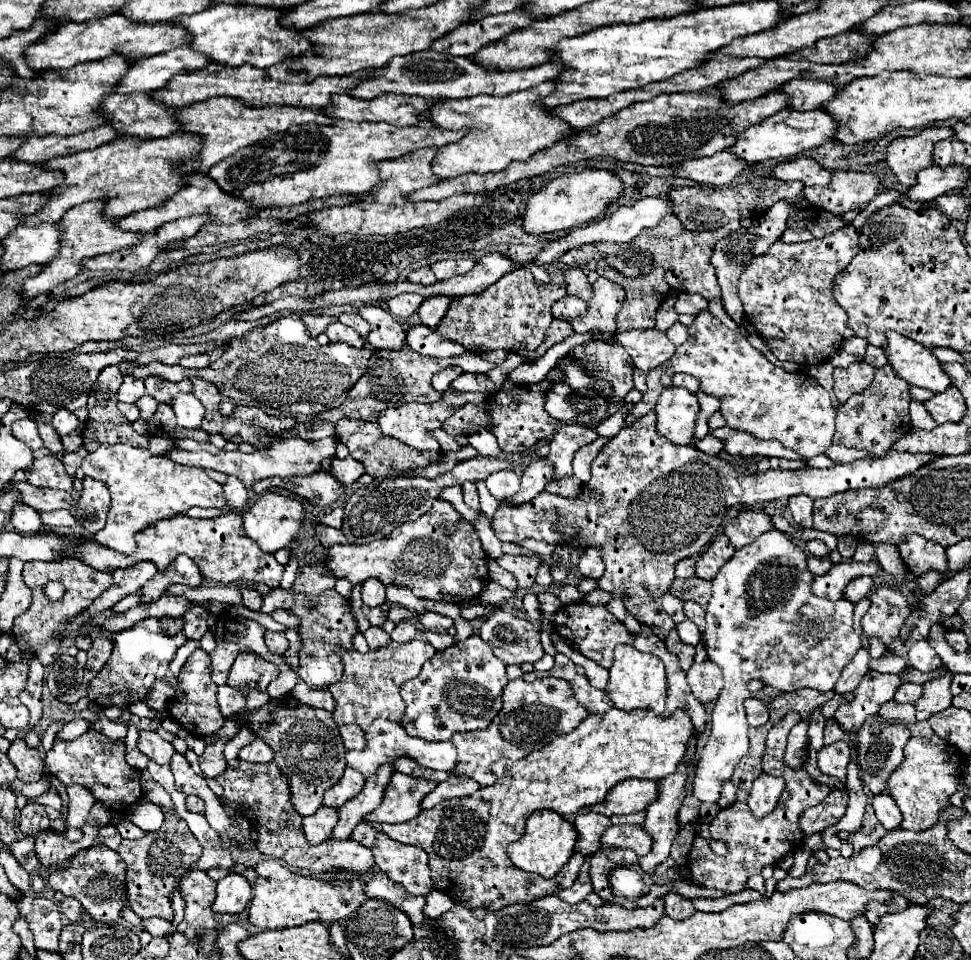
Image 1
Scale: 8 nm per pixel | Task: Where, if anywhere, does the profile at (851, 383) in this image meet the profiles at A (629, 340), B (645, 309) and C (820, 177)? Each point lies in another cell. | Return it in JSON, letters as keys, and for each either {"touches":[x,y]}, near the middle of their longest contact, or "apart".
{"A":"apart","B":"apart","C":"apart"}

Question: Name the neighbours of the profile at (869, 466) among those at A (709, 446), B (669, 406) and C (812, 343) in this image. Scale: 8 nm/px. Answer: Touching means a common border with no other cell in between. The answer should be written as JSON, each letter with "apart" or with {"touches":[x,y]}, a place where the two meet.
{"A":{"touches":[703,452]},"B":{"touches":[665,436]},"C":"apart"}

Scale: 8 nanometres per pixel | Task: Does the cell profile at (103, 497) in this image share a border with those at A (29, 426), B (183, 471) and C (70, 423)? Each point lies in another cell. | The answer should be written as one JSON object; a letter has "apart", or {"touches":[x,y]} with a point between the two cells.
{"A":"apart","B":{"touches":[110,499]},"C":"apart"}

